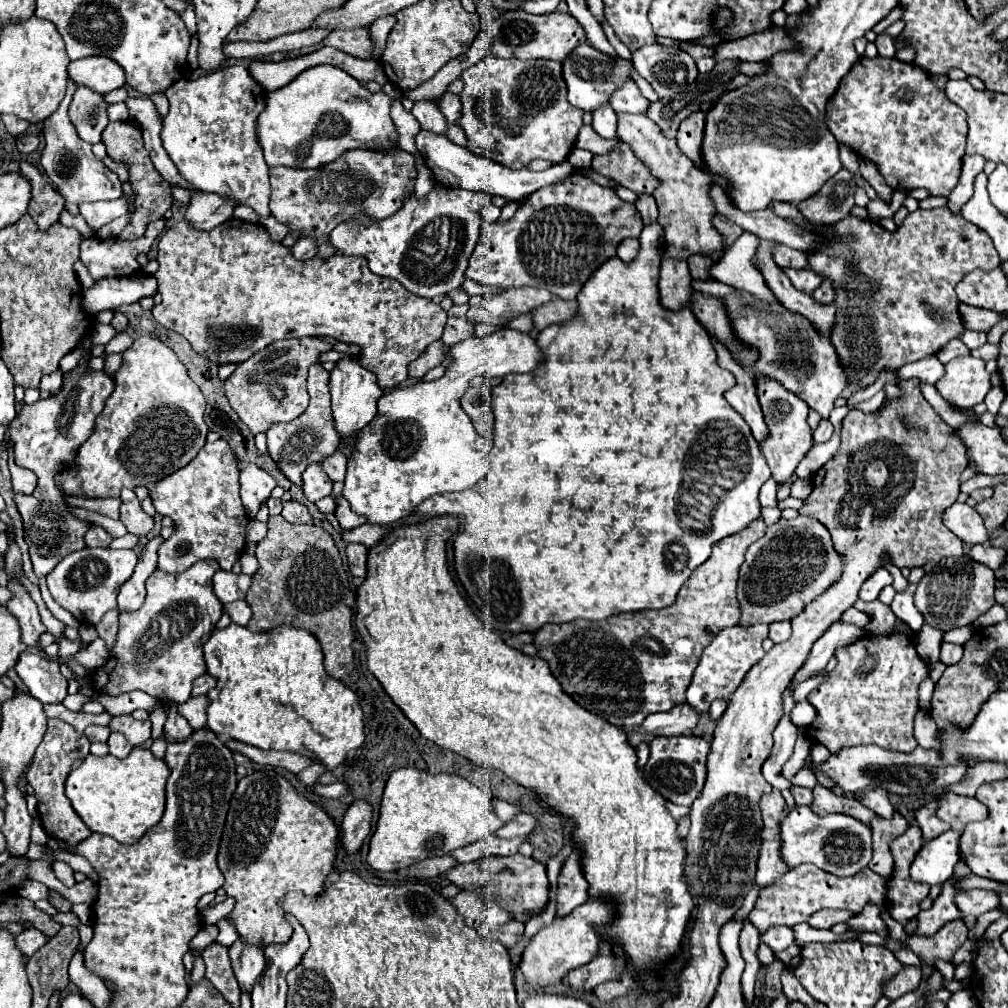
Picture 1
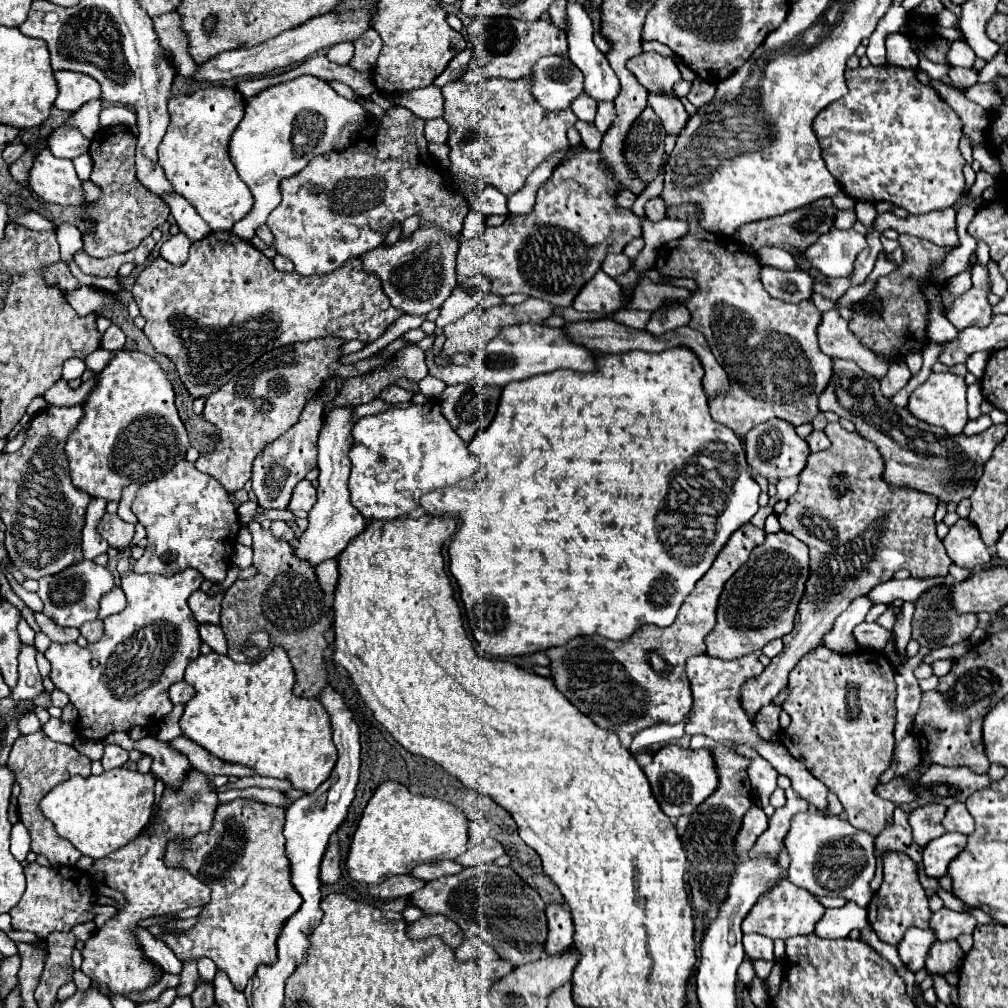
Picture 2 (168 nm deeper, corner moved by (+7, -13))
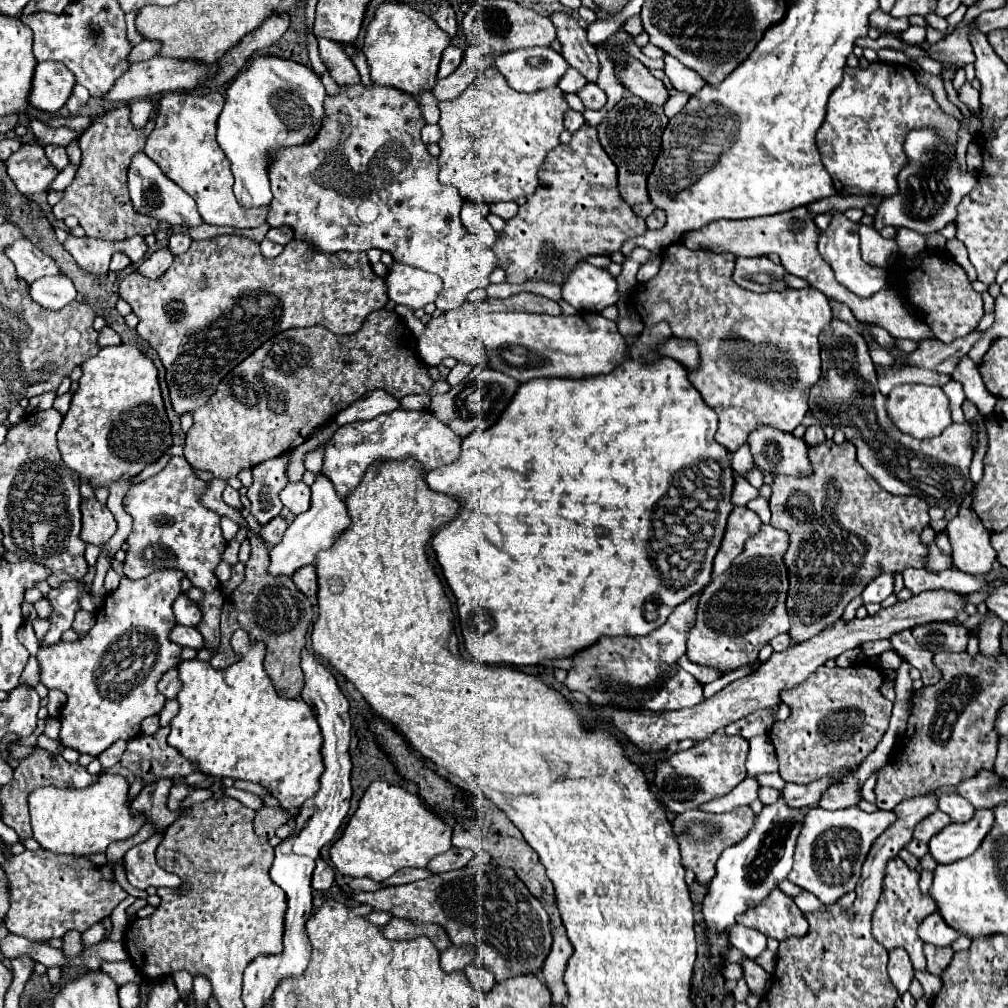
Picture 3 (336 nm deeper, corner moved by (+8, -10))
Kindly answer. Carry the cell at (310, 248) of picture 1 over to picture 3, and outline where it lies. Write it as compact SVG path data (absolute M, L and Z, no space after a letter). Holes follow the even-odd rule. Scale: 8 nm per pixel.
M264 239L264 241L260 243L260 249L262 249L264 257L268 257L268 259L274 259L274 257L278 257L278 255L284 251L284 245L278 245L278 243L272 243L272 241Z

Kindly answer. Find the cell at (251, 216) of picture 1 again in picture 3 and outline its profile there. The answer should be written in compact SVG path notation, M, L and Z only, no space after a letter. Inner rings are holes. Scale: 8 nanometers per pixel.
M288 227L270 229L266 237L268 237L270 241L274 241L274 243L282 243L282 245L286 245L286 243L290 243L290 241L292 241L292 229L288 229Z

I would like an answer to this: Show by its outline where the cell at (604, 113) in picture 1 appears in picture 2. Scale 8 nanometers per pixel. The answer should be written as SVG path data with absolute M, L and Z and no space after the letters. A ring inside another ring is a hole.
M583 92L581 96L577 96L577 100L573 100L571 110L577 114L579 120L593 122L593 118L595 118L595 110L597 110L597 102L595 102L589 94Z

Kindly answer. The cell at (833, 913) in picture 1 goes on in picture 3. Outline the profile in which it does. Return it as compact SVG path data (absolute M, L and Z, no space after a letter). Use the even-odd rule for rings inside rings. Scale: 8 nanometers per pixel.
M802 891L798 897L794 897L794 901L796 901L796 905L798 905L804 913L816 913L816 911L826 909L826 905L824 905L822 901L818 901L816 895L806 893L806 891Z

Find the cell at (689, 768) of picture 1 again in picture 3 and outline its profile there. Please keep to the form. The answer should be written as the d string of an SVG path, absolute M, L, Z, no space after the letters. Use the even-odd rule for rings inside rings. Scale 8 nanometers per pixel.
M714 733L714 737L708 737L706 741L700 741L686 751L678 751L668 759L658 761L654 787L658 791L660 801L668 807L668 811L678 815L688 809L696 809L698 805L710 801L716 795L726 795L748 775L744 769L746 755L748 741L744 737L728 737L724 733Z

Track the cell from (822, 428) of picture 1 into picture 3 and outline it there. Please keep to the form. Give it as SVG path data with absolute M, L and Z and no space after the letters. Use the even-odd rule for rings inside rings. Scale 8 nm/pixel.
M810 425L808 429L806 429L806 435L804 435L804 441L812 447L812 445L818 445L818 443L822 443L826 439L826 433L824 433L824 429L820 427L820 425Z

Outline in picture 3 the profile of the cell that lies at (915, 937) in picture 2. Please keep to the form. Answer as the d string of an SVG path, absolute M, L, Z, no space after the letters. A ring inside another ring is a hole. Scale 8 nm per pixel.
M896 947L896 949L890 951L888 973L890 973L892 983L896 983L896 989L898 989L900 995L902 995L904 991L908 991L910 981L912 981L912 977L914 977L914 967L912 967L910 955L908 955L904 949Z

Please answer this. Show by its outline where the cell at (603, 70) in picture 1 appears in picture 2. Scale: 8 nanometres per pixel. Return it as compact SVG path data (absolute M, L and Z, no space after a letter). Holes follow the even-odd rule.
M545 56L533 66L533 98L547 110L565 110L583 92L583 74L567 56Z

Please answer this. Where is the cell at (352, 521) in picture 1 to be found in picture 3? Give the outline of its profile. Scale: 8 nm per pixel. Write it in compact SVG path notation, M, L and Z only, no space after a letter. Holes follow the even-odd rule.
M324 473L316 475L316 481L312 485L312 503L310 509L296 515L296 519L288 525L282 541L272 547L270 553L270 573L272 575L292 575L304 565L312 565L316 561L318 551L324 551L334 545L334 541L350 527L352 519L348 515L348 507L344 499L338 497L334 483L324 477Z

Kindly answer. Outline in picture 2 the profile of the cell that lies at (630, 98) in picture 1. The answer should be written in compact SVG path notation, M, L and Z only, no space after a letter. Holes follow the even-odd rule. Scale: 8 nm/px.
M567 4L567 26L569 26L569 32L567 32L569 58L585 76L585 92L589 96L593 96L595 100L613 102L615 96L619 94L619 80L617 80L615 72L611 70L605 54L599 52L599 48L593 44L593 24L581 4Z

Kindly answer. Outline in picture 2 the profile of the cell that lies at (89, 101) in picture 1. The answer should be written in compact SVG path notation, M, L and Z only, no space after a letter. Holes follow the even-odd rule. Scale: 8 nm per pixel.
M59 128L49 136L49 150L57 158L77 158L79 154L89 152L89 142L75 128Z

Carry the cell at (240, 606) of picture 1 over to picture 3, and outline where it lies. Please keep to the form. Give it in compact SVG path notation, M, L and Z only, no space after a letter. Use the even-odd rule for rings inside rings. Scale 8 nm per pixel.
M176 625L176 629L172 629L172 641L176 641L182 647L204 649L204 637L202 637L202 633L196 627Z

